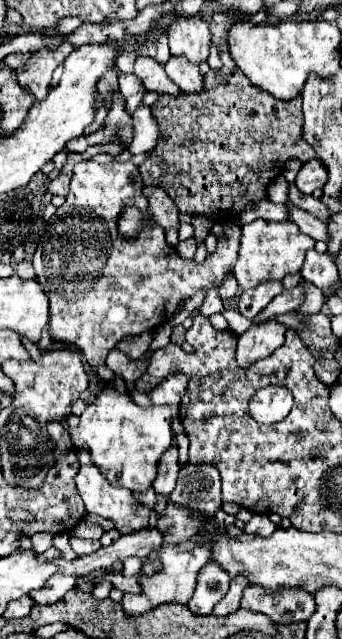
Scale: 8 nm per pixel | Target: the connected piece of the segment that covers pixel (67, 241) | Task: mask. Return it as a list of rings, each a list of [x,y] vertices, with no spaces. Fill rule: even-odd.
[[[82,161],[74,167],[74,175],[70,181],[70,193],[66,203],[56,209],[50,217],[48,225],[42,231],[42,247],[36,247],[32,257],[36,269],[36,281],[48,295],[50,301],[50,337],[54,341],[62,341],[84,353],[88,365],[98,369],[104,365],[106,355],[114,349],[114,345],[126,335],[140,335],[144,331],[156,329],[164,323],[170,323],[178,309],[186,299],[194,297],[196,291],[220,289],[224,279],[232,275],[234,261],[240,245],[240,225],[238,223],[222,223],[222,237],[216,243],[216,251],[206,257],[204,263],[196,263],[194,259],[184,259],[180,253],[166,243],[164,229],[158,223],[148,223],[144,219],[142,231],[136,237],[126,239],[118,233],[118,219],[124,209],[138,207],[140,211],[148,209],[148,201],[142,197],[142,177],[138,167],[128,163],[112,161],[108,165],[100,165],[94,161]]]

